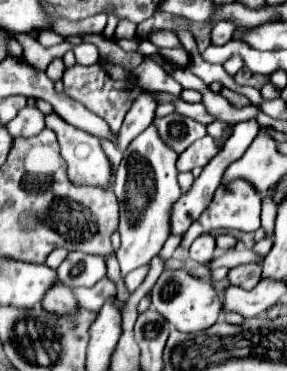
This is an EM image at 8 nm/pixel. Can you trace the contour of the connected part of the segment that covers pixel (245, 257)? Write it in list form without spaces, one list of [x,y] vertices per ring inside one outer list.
[[[238,245],[238,249],[234,249],[234,251],[220,253],[220,255],[210,263],[210,267],[216,269],[216,267],[222,267],[222,265],[224,265],[224,267],[232,269],[232,267],[242,265],[242,263],[256,263],[256,259],[260,259],[260,257],[254,255],[252,249],[246,249],[244,245]]]

